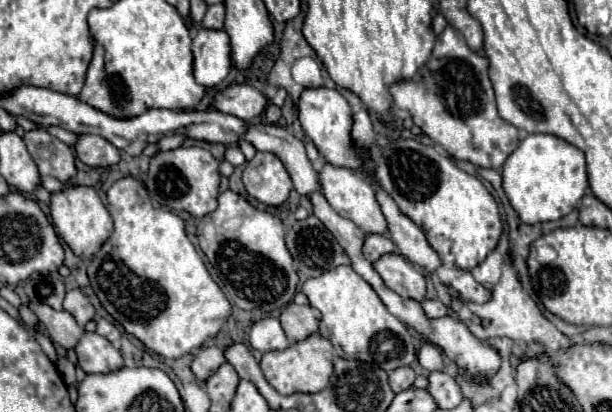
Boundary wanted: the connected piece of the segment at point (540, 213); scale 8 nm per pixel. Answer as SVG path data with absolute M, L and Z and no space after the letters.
M526 135L520 147L506 159L502 167L502 187L510 205L524 223L558 221L568 215L588 189L588 171L584 151L562 141L556 135Z

